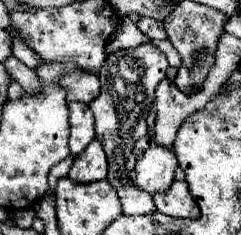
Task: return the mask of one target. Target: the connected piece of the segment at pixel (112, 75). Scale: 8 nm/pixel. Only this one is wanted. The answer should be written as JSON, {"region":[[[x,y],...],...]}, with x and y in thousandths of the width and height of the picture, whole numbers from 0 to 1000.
{"region":[[[598,179],[539,213],[506,213],[506,230],[481,247],[473,272],[465,272],[465,247],[473,238],[456,238],[440,281],[415,298],[423,383],[415,383],[415,409],[373,434],[373,468],[390,477],[390,502],[398,502],[398,579],[423,596],[440,664],[448,664],[448,774],[490,817],[506,911],[606,919],[606,911],[639,911],[647,877],[631,860],[631,834],[598,826],[539,766],[539,732],[564,706],[564,664],[548,655],[548,638],[556,638],[556,604],[606,579],[614,562],[606,502],[639,434],[639,374],[664,349],[664,332],[689,323],[697,255],[680,221],[622,179]]]}

